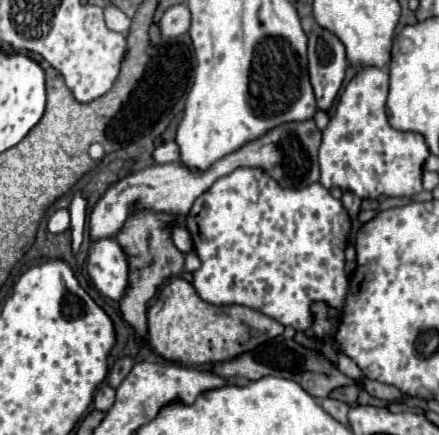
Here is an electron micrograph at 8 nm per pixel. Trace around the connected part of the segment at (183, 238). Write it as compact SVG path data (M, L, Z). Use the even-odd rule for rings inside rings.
M172 222L172 242L174 242L174 246L176 246L182 254L192 252L192 240L190 240L188 230L186 230L184 226L176 224L176 222Z

